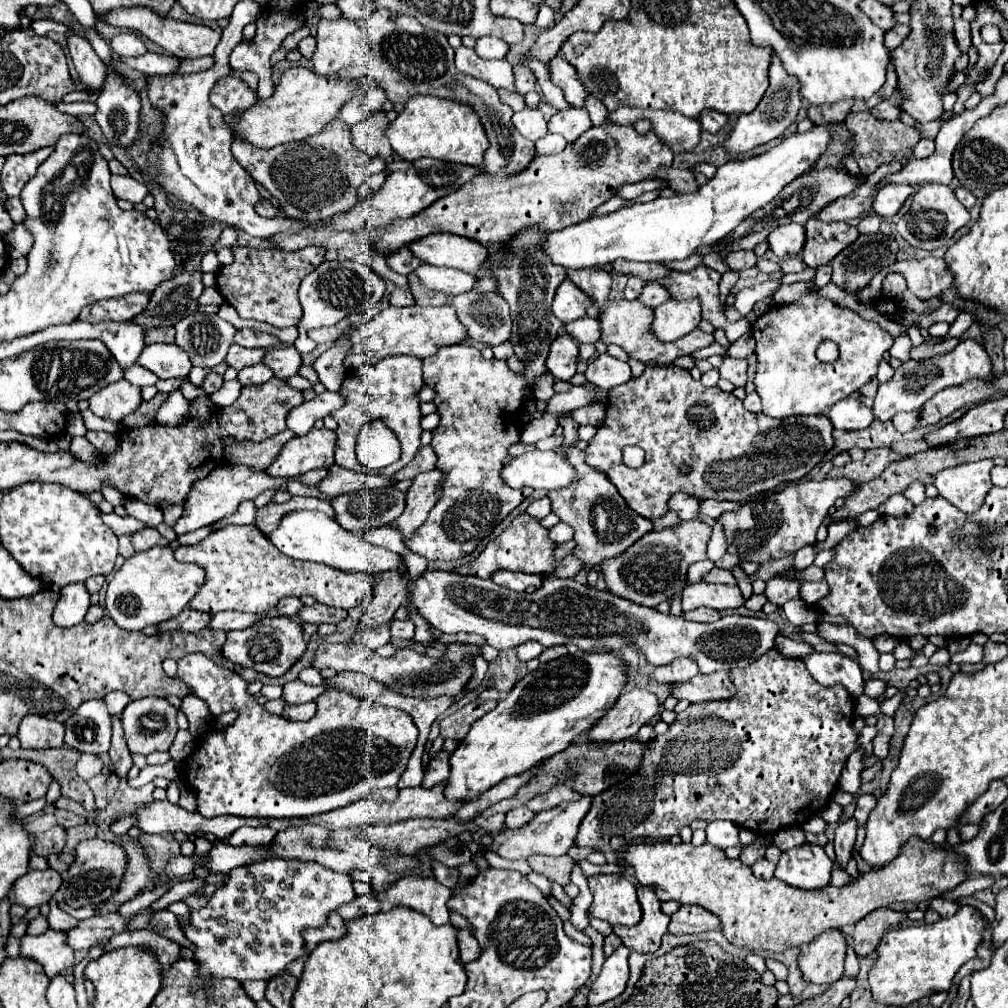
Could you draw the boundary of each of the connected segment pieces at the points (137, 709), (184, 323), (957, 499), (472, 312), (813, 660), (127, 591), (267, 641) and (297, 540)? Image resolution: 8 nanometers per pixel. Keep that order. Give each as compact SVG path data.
M145 697L131 701L121 723L131 753L149 755L153 751L169 751L177 733L177 709L161 697Z
M201 311L177 321L175 331L175 343L189 355L193 365L203 369L211 369L225 359L235 335L231 323Z
M981 459L975 463L963 463L951 469L939 471L935 477L935 487L941 497L963 513L973 513L983 505L987 491L993 487L989 471L993 467L991 459Z
M463 293L453 297L453 307L457 309L457 315L461 319L461 323L467 327L469 337L475 341L481 341L489 347L501 345L505 341L509 341L511 337L511 317L509 317L509 305L505 303L505 299L499 293Z
M811 653L809 657L803 659L807 663L809 673L821 683L821 685L831 685L831 683L843 683L847 691L855 697L863 695L863 671L857 661L851 657L845 657L841 653Z
M153 547L129 557L113 575L113 581L107 587L105 607L117 627L125 631L141 631L147 625L159 625L179 615L195 597L203 581L205 571L201 567L177 563L169 547Z
M267 617L263 623L255 623L255 627L249 627L247 631L229 631L223 645L223 655L229 661L251 667L261 675L281 677L305 653L305 647L307 643L299 623L291 621L289 617Z
M295 511L285 515L283 523L279 525L279 539L271 539L271 543L291 559L323 563L345 573L373 573L375 577L379 577L385 571L403 569L403 561L397 553L371 545L359 535L343 529L335 519L323 515L321 511Z

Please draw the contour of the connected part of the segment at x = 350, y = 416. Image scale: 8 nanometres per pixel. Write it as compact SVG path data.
M407 355L387 357L377 361L377 363L369 363L363 365L359 369L353 369L347 373L339 393L345 397L345 407L341 407L339 411L335 411L335 415L331 415L339 427L337 427L337 449L335 449L335 465L343 467L343 469L351 469L357 473L375 473L373 469L367 469L359 463L357 455L355 455L355 445L357 445L357 437L359 431L373 419L383 419L383 423L397 435L399 443L401 443L401 457L399 461L395 461L393 465L379 469L377 473L393 477L397 471L401 471L417 453L419 449L419 437L421 437L421 411L419 411L419 391L423 389L423 371L422 360Z

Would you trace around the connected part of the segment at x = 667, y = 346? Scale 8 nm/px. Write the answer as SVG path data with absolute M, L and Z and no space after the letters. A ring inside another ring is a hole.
M625 299L615 301L607 309L603 309L597 319L599 319L599 325L601 325L601 341L605 345L619 345L621 349L625 349L625 353L631 359L637 359L637 361L657 361L657 363L671 365L677 357L689 355L689 353L693 353L697 349L703 349L703 347L709 347L713 343L713 335L705 333L701 329L695 329L689 335L685 335L683 339L677 339L673 343L659 341L655 337L655 333L651 331L653 309L645 307L641 301L625 301Z

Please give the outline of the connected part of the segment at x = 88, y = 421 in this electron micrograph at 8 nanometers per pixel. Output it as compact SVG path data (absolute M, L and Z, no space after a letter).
M83 411L83 421L85 421L85 427L89 431L107 431L107 433L117 433L119 431L119 423L115 421L109 421L109 419L101 419L97 415L91 415L91 411Z

